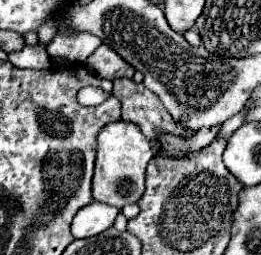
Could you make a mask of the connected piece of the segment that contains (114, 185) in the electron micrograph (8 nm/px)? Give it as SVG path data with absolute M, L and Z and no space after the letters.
M114 121L106 123L98 137L96 149L96 169L92 181L92 195L96 201L114 205L122 209L126 203L136 203L144 195L144 181L146 181L146 167L150 159L156 155L152 143L142 135L140 127L130 121Z

